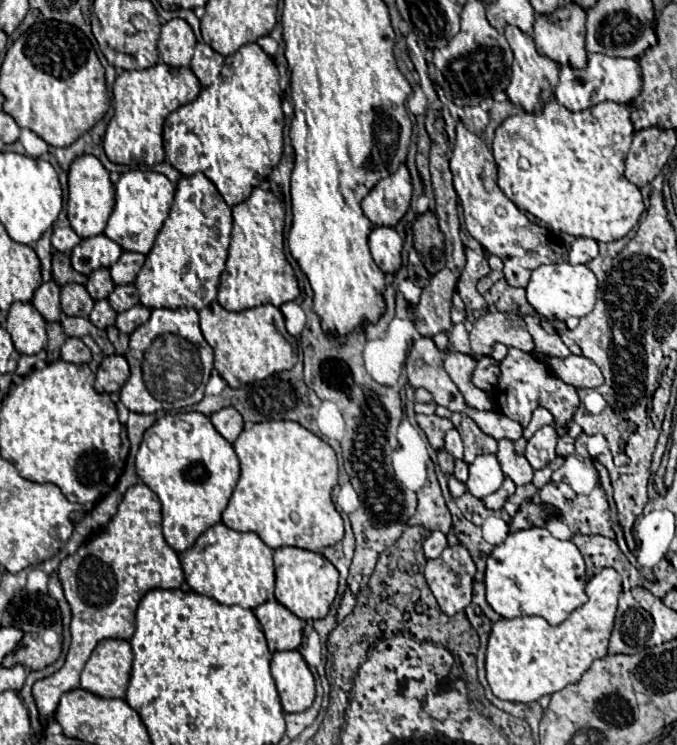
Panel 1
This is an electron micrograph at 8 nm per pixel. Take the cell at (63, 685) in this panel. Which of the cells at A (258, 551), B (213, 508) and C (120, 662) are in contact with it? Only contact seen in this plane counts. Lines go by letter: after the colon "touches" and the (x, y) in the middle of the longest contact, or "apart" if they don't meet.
A: touches (181, 567)
B: touches (161, 516)
C: touches (93, 650)

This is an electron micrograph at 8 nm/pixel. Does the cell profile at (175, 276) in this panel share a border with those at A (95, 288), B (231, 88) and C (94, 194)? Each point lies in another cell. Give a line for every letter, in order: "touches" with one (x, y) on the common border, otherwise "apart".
A: apart
B: touches (213, 184)
C: apart

